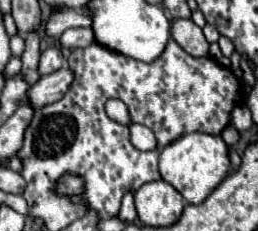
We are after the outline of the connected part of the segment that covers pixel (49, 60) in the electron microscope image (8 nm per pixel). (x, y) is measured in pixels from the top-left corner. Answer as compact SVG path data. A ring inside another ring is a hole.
M49 46L45 52L41 52L41 60L39 60L39 74L51 74L59 68L65 66L65 58L61 54L61 48L57 46Z

